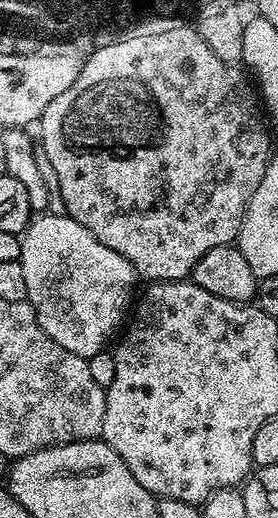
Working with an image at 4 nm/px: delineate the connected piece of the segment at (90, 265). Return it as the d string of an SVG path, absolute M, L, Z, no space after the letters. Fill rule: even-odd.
M40 215L29 221L20 237L19 262L26 274L27 301L32 304L42 331L46 331L58 347L66 347L66 351L74 351L79 357L90 358L105 352L109 348L108 340L123 326L136 295L134 287L138 278L128 260L106 247L106 243L98 243L82 223L67 215L50 216Z

